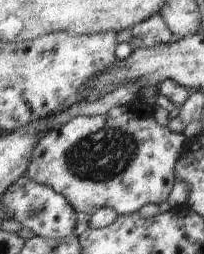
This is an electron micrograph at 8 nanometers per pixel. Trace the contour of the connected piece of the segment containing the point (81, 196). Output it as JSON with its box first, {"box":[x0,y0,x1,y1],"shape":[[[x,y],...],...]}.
{"box":[25,100,186,215],"shape":[[[141,100],[100,114],[83,111],[66,125],[51,129],[40,139],[33,148],[25,175],[61,194],[76,212],[84,211],[89,215],[101,208],[114,209],[118,215],[131,215],[147,203],[161,205],[167,201],[176,183],[175,162],[186,137],[183,133],[172,132],[167,126],[160,126],[152,116],[153,113],[153,107]]]}

